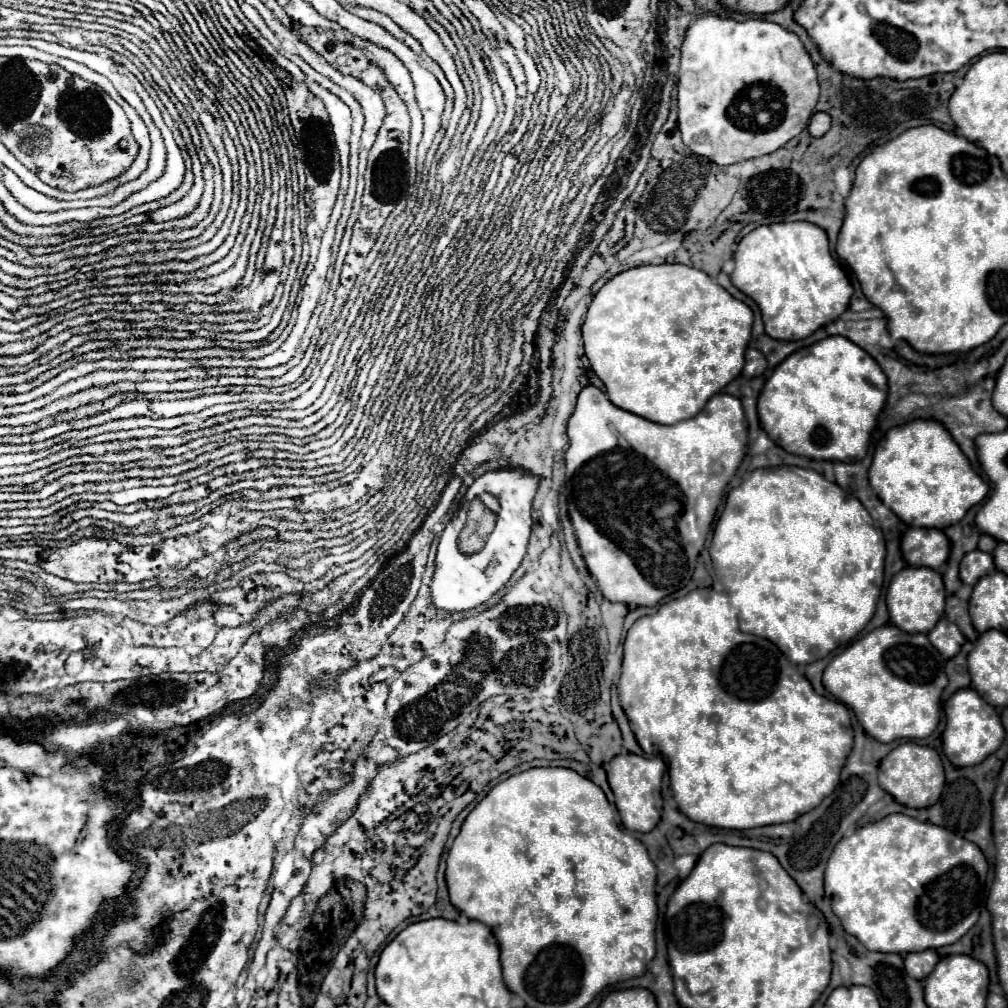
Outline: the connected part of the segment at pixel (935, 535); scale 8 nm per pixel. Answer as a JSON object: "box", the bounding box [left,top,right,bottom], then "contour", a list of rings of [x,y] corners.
{"box":[901,528,949,570],"contour":[[[909,528],[903,536],[901,552],[909,566],[939,570],[949,558],[949,540],[937,528]]]}

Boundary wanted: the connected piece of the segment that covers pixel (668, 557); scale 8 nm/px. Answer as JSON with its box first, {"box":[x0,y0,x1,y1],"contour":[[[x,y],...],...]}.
{"box":[565,386,747,608],"contour":[[[585,386],[569,418],[567,434],[571,444],[565,452],[565,494],[575,536],[591,576],[611,602],[621,602],[629,608],[655,606],[691,580],[727,484],[745,456],[747,424],[741,400],[719,392],[695,418],[663,426],[617,408],[599,388]]]}

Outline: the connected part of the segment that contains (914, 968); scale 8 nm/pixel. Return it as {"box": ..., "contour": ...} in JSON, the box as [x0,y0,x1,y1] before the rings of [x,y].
{"box":[905,950,939,980],"contour":[[[927,950],[927,952],[915,952],[915,954],[905,954],[905,972],[911,978],[923,980],[931,974],[931,970],[935,968],[935,964],[939,962],[939,956],[935,950]]]}

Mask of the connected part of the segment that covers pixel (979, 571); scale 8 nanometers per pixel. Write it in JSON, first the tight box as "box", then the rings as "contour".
{"box":[959,550,995,584],"contour":[[[973,550],[969,554],[963,556],[961,560],[961,572],[959,578],[963,580],[963,584],[977,584],[983,576],[995,572],[995,564],[993,564],[993,556],[981,550]]]}

